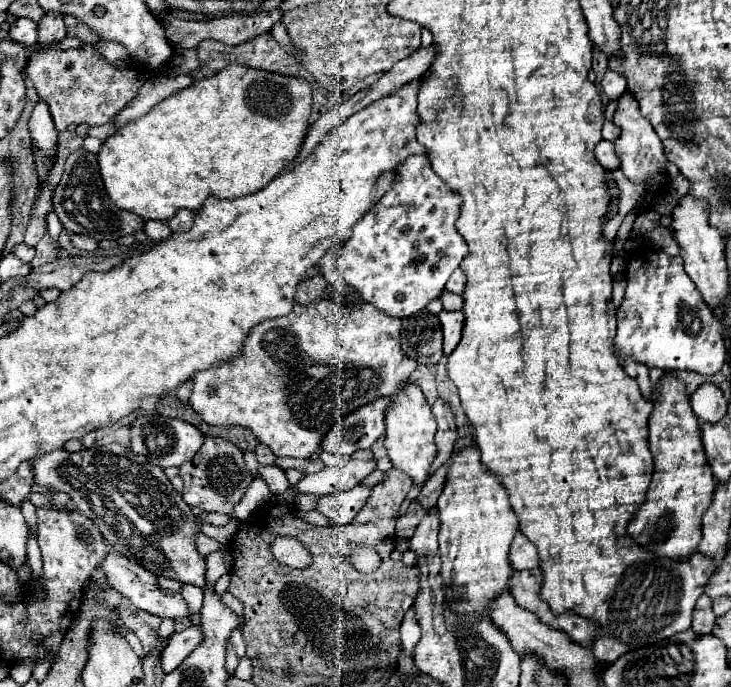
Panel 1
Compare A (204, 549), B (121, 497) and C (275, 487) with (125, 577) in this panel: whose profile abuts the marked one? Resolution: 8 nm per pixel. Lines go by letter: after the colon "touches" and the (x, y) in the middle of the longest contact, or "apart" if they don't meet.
A: apart
B: touches (135, 561)
C: apart

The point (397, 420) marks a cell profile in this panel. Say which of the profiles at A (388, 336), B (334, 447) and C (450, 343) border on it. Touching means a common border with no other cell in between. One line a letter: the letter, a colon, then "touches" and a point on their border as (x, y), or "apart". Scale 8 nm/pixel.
A: touches (398, 389)
B: touches (384, 415)
C: apart

